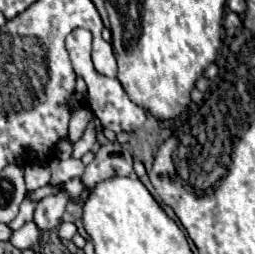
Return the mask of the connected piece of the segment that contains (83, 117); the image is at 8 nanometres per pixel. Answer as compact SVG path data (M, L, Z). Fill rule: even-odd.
M81 108L79 111L72 113L68 127L68 136L72 143L80 139L92 118L92 111L86 108Z

